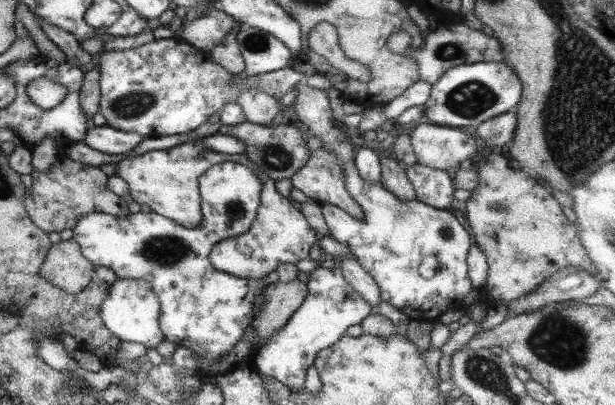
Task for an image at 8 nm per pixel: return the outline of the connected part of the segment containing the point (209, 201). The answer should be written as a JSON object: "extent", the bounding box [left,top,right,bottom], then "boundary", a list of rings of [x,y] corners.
{"extent":[71,161,269,372],"boundary":[[[222,161],[216,163],[206,169],[199,177],[199,193],[200,193],[200,211],[201,211],[201,222],[197,223],[196,226],[184,227],[177,225],[175,222],[166,219],[165,217],[159,216],[155,213],[129,213],[126,217],[114,217],[106,215],[105,213],[87,213],[80,217],[75,222],[75,225],[71,228],[72,240],[79,244],[81,255],[89,261],[91,265],[102,265],[107,269],[110,269],[115,275],[116,279],[144,279],[150,287],[150,290],[155,294],[159,304],[159,317],[158,324],[160,332],[164,337],[165,341],[173,343],[177,350],[193,351],[197,355],[197,367],[196,372],[199,372],[213,363],[216,359],[219,359],[221,355],[225,355],[230,352],[230,349],[238,343],[242,338],[244,331],[248,328],[252,320],[252,313],[256,304],[256,295],[258,291],[269,285],[269,283],[261,283],[259,279],[245,279],[240,277],[233,277],[228,273],[222,273],[220,270],[215,269],[209,262],[207,255],[211,251],[211,248],[219,243],[222,239],[234,237],[245,233],[250,227],[256,217],[256,210],[260,204],[260,191],[262,183],[260,179],[251,171],[248,167],[245,167],[242,163],[234,161]]]}

